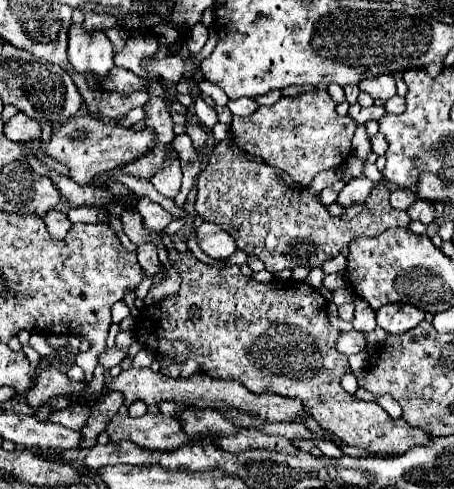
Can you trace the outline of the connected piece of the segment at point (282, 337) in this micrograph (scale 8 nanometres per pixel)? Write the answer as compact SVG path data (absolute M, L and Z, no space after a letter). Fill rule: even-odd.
M170 249L168 257L172 267L182 277L180 289L172 297L164 297L156 305L144 307L138 317L138 329L134 333L134 339L142 347L152 349L158 359L172 359L174 363L194 359L206 375L236 379L252 393L272 391L284 397L302 399L308 403L312 419L316 419L322 429L330 431L340 443L362 447L368 453L402 455L414 445L432 445L434 437L430 433L410 427L404 419L392 419L380 405L360 401L342 389L340 379L352 369L348 365L348 357L336 349L340 331L330 325L326 299L314 287L294 279L274 279L268 283L260 283L252 277L244 277L238 265L228 265L224 269L204 265L192 251L180 253L176 249ZM192 307L198 307L194 315L190 313Z

